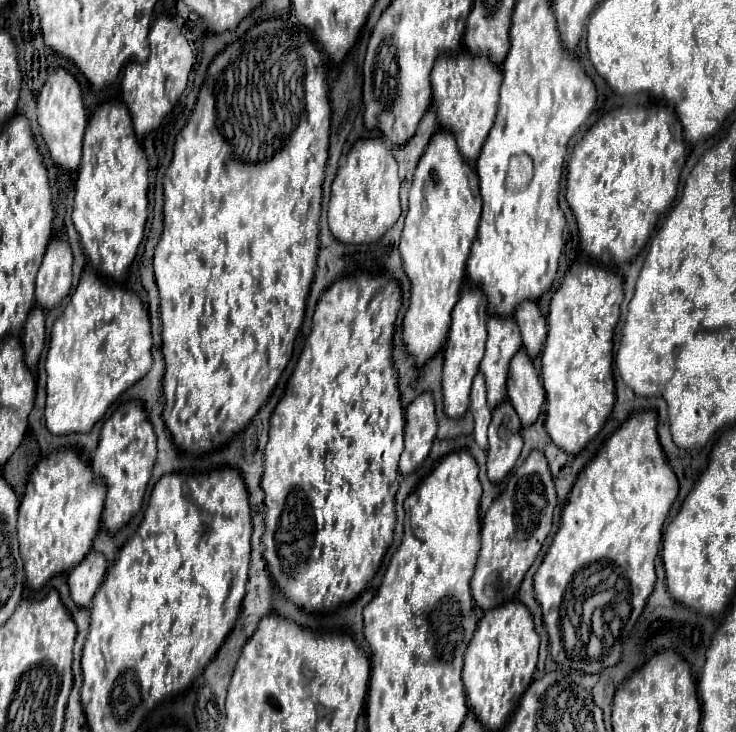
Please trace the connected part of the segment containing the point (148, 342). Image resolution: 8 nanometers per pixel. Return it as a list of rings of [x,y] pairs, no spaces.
[[[84,267],[66,309],[56,319],[46,353],[46,429],[54,435],[88,433],[122,391],[152,367],[152,329],[138,295],[118,283],[100,279]]]

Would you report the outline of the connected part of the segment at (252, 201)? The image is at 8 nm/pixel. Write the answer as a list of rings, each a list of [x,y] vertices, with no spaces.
[[[274,15],[250,27],[246,35],[226,45],[210,63],[204,85],[198,93],[196,107],[188,123],[176,135],[174,157],[164,175],[164,229],[154,253],[154,275],[160,293],[160,319],[162,319],[162,355],[166,373],[162,381],[164,391],[164,423],[174,437],[174,443],[190,453],[206,453],[228,443],[238,435],[250,419],[258,413],[270,391],[276,387],[284,367],[290,361],[296,335],[304,321],[304,303],[316,267],[318,253],[318,219],[322,201],[324,167],[328,159],[330,135],[330,101],[326,85],[326,67],[322,51],[310,39],[304,27],[292,25],[286,15]]]

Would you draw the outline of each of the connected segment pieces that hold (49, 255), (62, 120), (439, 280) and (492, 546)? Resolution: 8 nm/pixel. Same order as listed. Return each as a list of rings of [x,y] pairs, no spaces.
[[[52,239],[46,247],[44,261],[36,275],[36,303],[42,309],[52,309],[68,295],[70,287],[72,287],[72,247],[66,239]]]
[[[54,69],[38,95],[38,125],[52,159],[64,169],[78,169],[82,159],[82,137],[86,127],[86,109],[78,81],[66,69]]]
[[[438,129],[418,161],[400,241],[404,271],[412,283],[402,339],[406,349],[414,355],[416,365],[430,359],[446,341],[450,313],[466,279],[466,259],[476,239],[480,211],[482,199],[474,169],[462,159],[454,135],[446,129]]]
[[[532,451],[532,455],[528,455],[528,459],[508,479],[504,493],[492,503],[482,519],[482,547],[472,577],[472,597],[480,609],[492,609],[516,597],[526,571],[534,563],[552,529],[554,507],[556,489],[548,471],[548,461],[542,451]]]

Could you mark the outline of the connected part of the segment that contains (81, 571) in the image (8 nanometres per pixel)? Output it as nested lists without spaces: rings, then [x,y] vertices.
[[[90,551],[82,563],[78,563],[68,575],[68,587],[72,601],[82,607],[90,607],[90,601],[100,587],[106,573],[106,559],[98,551]]]

